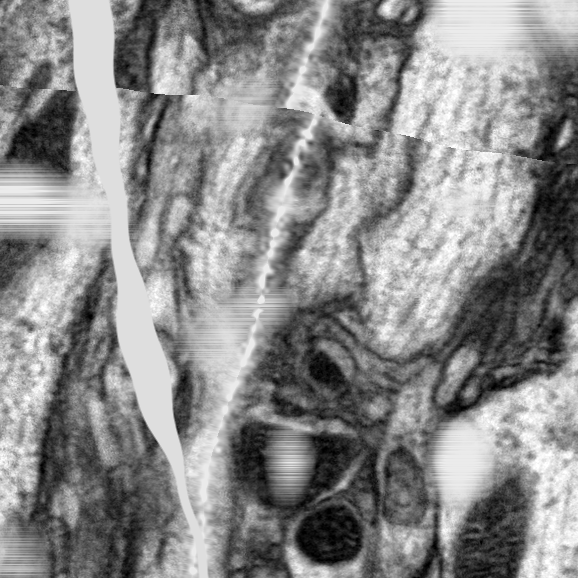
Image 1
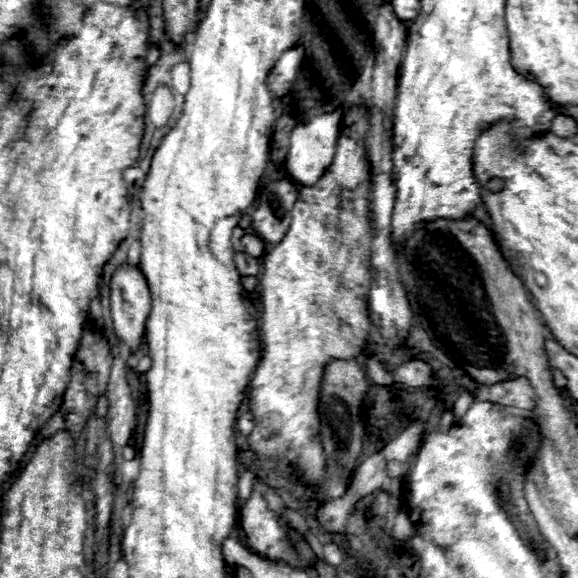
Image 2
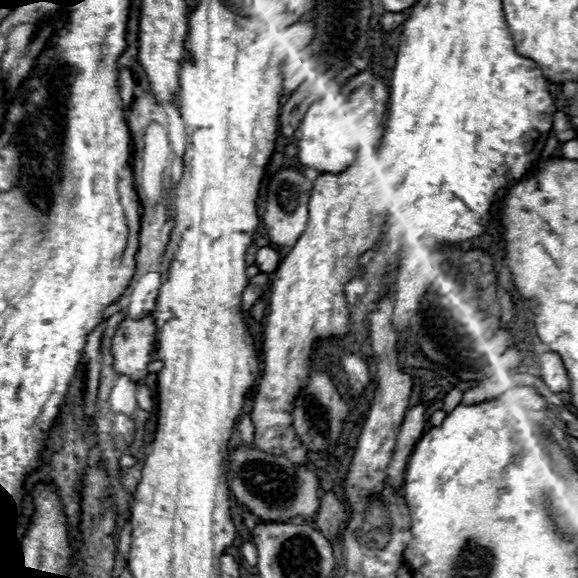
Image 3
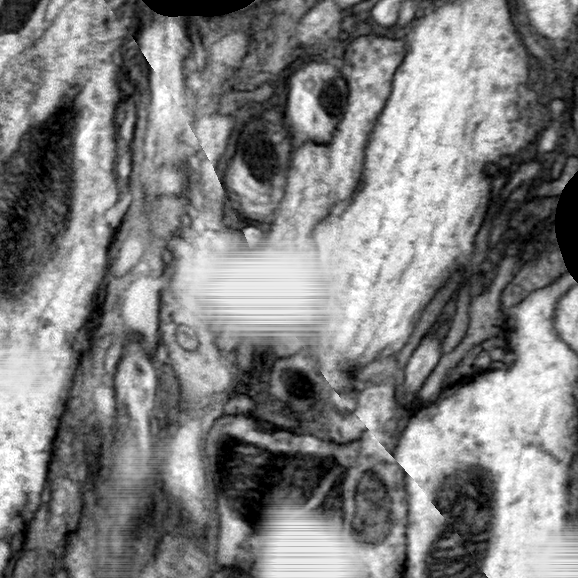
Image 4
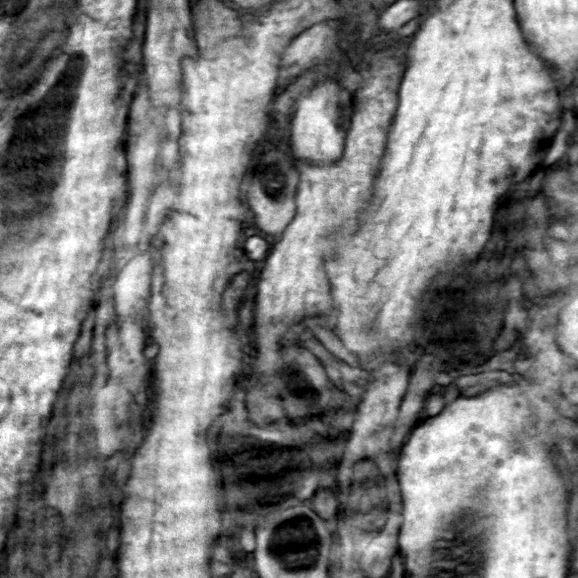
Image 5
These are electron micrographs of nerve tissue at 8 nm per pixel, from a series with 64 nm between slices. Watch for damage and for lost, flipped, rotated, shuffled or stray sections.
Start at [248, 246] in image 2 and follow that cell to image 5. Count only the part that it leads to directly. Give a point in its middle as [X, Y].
[255, 249]

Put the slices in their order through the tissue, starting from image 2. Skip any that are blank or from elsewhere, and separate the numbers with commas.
2, 3, 5, 1, 4

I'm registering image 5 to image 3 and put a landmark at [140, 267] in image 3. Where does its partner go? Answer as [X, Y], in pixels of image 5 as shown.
[128, 249]

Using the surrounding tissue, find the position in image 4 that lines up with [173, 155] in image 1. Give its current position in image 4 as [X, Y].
[156, 155]

